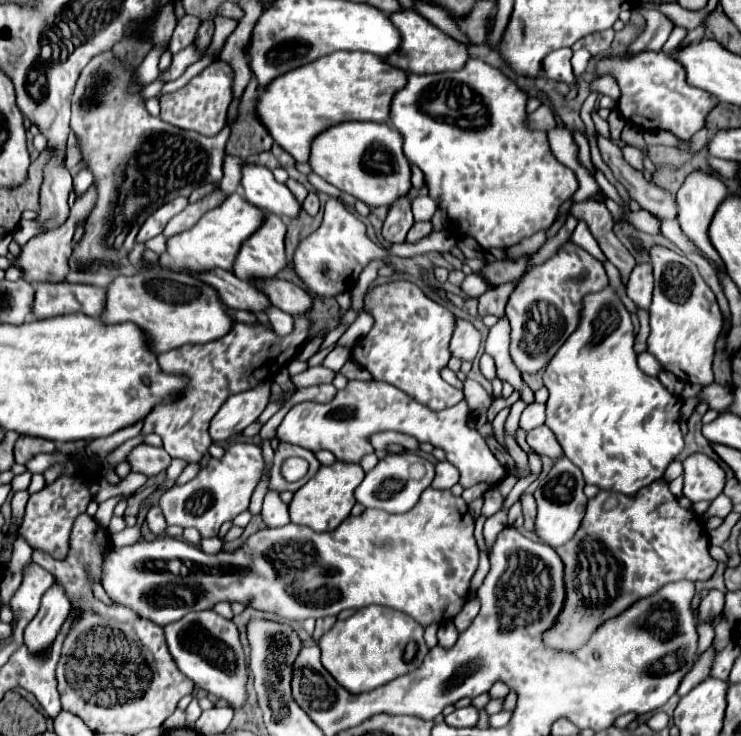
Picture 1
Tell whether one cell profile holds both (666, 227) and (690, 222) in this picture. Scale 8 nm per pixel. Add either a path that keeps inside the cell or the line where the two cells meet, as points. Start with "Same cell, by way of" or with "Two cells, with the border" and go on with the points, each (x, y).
Two cells, with the border (678, 221), (683, 233), (694, 243), (694, 245), (700, 251), (702, 251), (703, 255), (706, 255), (707, 258)

